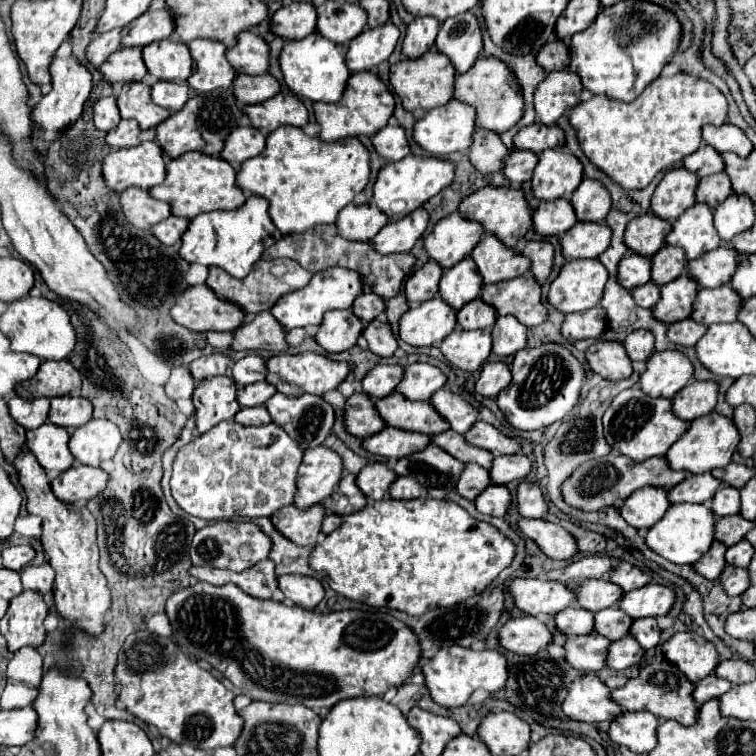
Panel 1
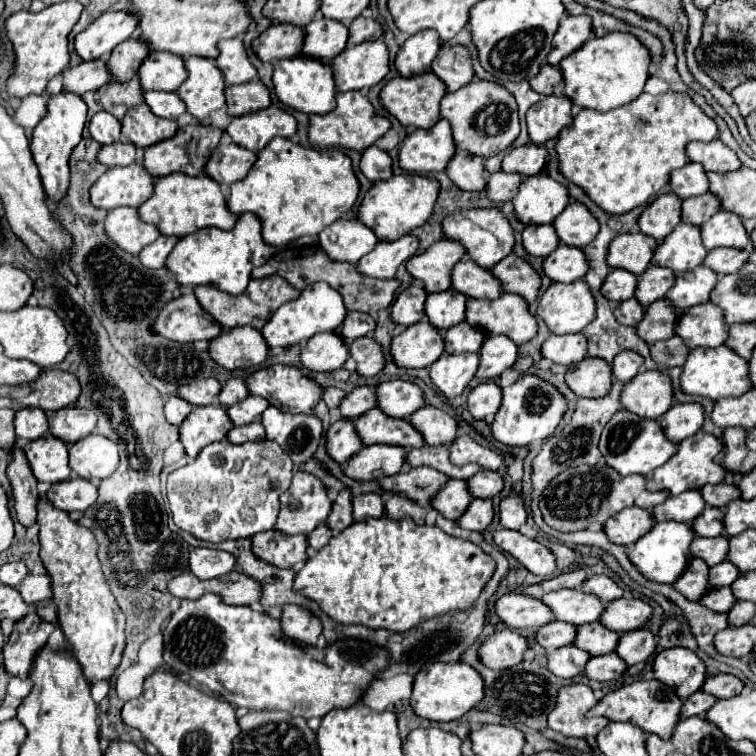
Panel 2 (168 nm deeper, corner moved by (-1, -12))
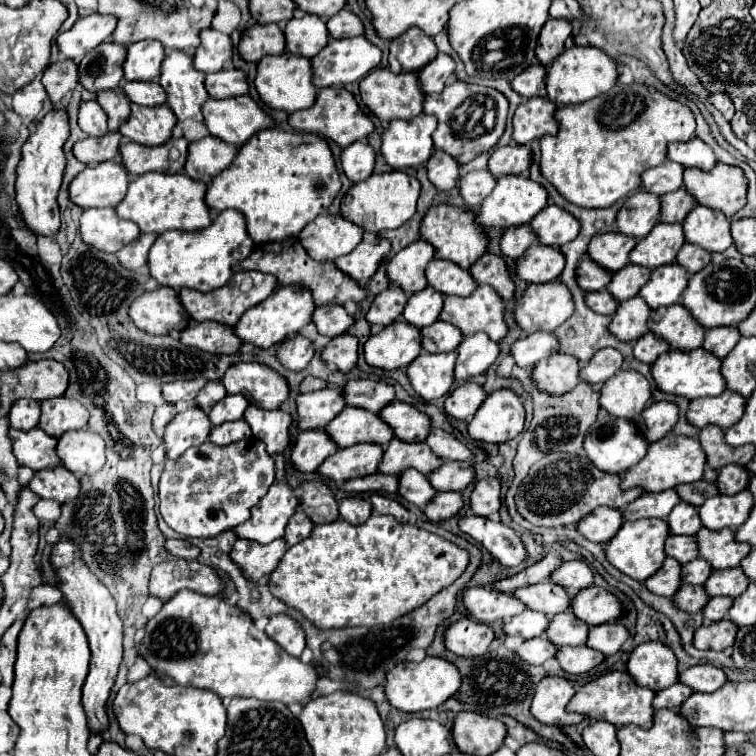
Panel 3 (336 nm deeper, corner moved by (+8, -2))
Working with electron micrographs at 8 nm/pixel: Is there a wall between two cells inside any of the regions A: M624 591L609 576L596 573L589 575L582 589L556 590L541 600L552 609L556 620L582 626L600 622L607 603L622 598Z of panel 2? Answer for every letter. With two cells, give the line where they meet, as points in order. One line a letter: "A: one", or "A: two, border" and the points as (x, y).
A: two, border (581, 589), (587, 593), (593, 593), (607, 602)

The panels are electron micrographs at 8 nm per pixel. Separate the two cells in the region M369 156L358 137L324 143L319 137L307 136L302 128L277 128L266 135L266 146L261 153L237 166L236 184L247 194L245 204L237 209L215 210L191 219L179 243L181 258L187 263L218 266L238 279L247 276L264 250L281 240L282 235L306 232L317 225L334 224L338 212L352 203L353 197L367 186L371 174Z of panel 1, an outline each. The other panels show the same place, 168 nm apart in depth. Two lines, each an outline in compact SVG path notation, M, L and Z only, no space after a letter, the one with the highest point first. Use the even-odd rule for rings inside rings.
M279 127L266 135L266 146L261 153L237 166L236 184L243 193L268 200L272 224L282 235L306 232L317 225L334 224L338 212L364 190L371 174L369 156L358 137L324 143L319 137L307 136L302 128Z
M247 194L245 204L233 210L215 210L195 216L189 221L179 243L178 251L187 263L198 262L203 266L218 266L235 278L243 278L261 259L264 250L281 240L269 215L268 200Z

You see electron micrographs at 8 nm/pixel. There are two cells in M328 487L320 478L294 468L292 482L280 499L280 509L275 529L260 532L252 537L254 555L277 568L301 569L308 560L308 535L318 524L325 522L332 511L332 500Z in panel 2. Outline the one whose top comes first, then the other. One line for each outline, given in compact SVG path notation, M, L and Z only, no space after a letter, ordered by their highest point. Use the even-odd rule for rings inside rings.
M294 468L292 482L280 499L275 531L285 534L311 534L332 511L328 487L320 478Z
M275 529L252 537L254 555L277 568L301 569L308 560L308 535L285 534Z

